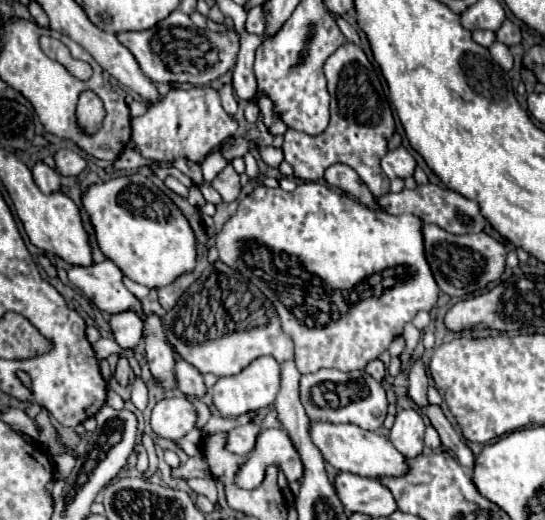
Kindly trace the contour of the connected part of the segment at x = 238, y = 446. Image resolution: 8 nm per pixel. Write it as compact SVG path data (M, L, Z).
M256 422L236 426L228 432L226 448L234 454L250 454L254 450L254 444L256 444L256 438L260 432L262 432L262 426Z

